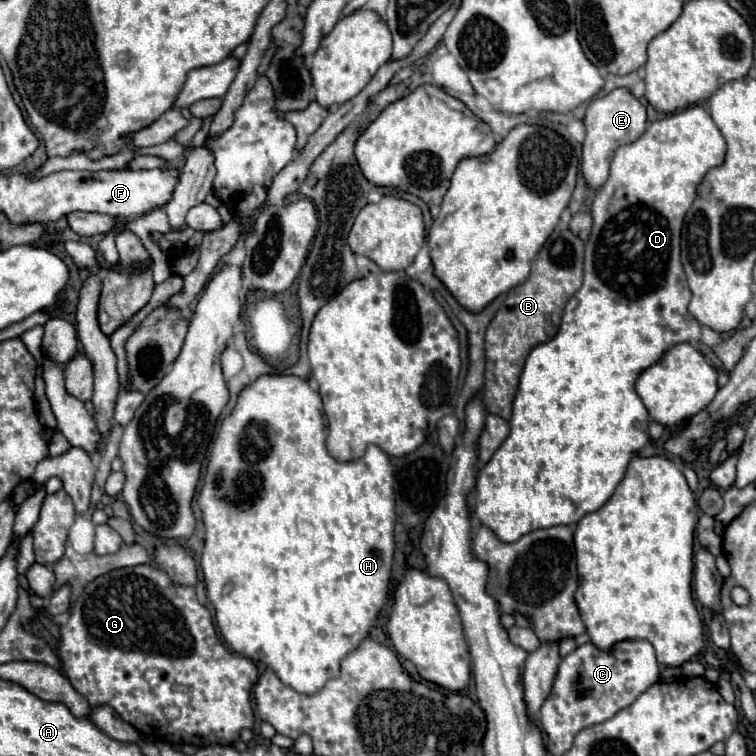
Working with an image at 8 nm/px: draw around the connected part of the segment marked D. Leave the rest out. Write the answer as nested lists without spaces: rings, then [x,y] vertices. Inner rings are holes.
[[[700,104],[676,110],[668,116],[652,122],[638,140],[634,140],[632,144],[620,146],[616,150],[612,166],[610,166],[610,176],[608,176],[606,184],[598,190],[598,194],[596,194],[596,198],[590,206],[590,212],[592,212],[592,218],[594,218],[594,228],[592,228],[590,240],[586,242],[584,282],[582,282],[580,290],[566,302],[564,316],[562,316],[562,326],[560,326],[558,334],[552,340],[548,340],[544,344],[538,344],[528,354],[522,376],[520,376],[520,386],[518,386],[518,392],[514,396],[512,418],[510,418],[510,436],[502,442],[502,446],[494,452],[492,460],[478,472],[478,478],[476,478],[476,508],[474,508],[474,514],[502,542],[516,542],[520,536],[524,536],[532,530],[538,530],[538,528],[548,528],[548,526],[558,526],[558,524],[572,526],[584,514],[598,510],[600,506],[604,506],[604,502],[612,496],[618,482],[624,478],[624,472],[626,472],[626,466],[628,466],[632,454],[646,450],[646,446],[650,444],[648,410],[642,404],[640,396],[636,394],[634,382],[640,376],[640,372],[646,370],[648,366],[652,366],[654,362],[658,362],[660,356],[670,346],[680,344],[680,342],[698,342],[700,340],[700,324],[688,312],[688,302],[690,302],[692,294],[688,290],[686,274],[684,274],[682,262],[680,262],[680,230],[682,230],[684,214],[688,212],[688,206],[692,204],[692,200],[696,196],[696,186],[702,182],[704,174],[710,168],[720,166],[724,162],[724,154],[726,154],[724,136],[718,130],[718,126],[714,124],[712,116]]]

